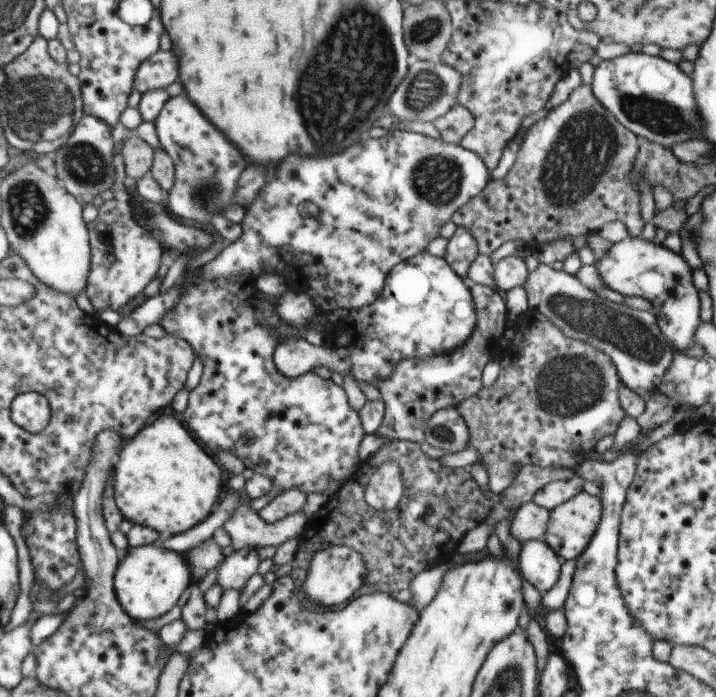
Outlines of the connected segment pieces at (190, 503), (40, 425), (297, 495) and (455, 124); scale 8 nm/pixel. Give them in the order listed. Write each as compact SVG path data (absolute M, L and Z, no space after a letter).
M172 414L160 416L134 440L123 445L114 472L116 498L125 518L134 524L155 528L163 537L176 536L202 524L214 512L224 486L224 472L218 462L202 448L186 424Z
M27 392L13 403L13 419L32 433L44 432L52 422L50 399L40 392Z
M291 488L281 491L264 508L260 509L259 515L264 522L279 522L295 513L299 513L306 504L306 494L302 488Z
M456 103L450 111L433 123L444 142L459 144L462 137L474 126L474 116L467 108Z

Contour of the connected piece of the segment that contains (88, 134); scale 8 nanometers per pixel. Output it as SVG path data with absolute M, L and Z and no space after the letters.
M86 115L78 128L72 133L68 144L63 146L56 156L55 173L67 189L77 196L83 204L94 202L106 190L112 190L116 184L116 164L114 158L119 144L114 142L114 128L94 115Z

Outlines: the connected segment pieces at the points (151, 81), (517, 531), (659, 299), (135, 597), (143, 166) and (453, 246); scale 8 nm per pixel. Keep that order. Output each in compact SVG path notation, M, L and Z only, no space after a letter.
M161 50L140 67L135 87L145 95L151 90L168 89L180 77L180 58L176 52Z
M533 500L523 504L511 518L510 534L520 543L544 540L550 511Z
M628 235L616 242L598 263L594 264L600 278L608 288L624 296L645 298L658 317L659 327L668 342L680 353L695 345L695 335L700 327L700 300L692 284L692 274L682 254L664 245Z
M161 542L131 547L124 555L116 575L116 590L126 612L134 620L152 620L179 606L184 592L193 584L193 572L183 553L165 549Z
M132 133L121 146L121 150L125 158L125 168L129 179L137 182L153 170L156 150L140 135Z
M457 226L454 234L447 239L445 259L452 270L467 281L468 271L471 264L479 255L476 239L467 228Z

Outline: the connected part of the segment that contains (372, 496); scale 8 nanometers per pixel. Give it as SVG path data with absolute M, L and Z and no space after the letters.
M394 460L384 462L368 481L365 501L380 512L392 512L406 495L400 466Z

